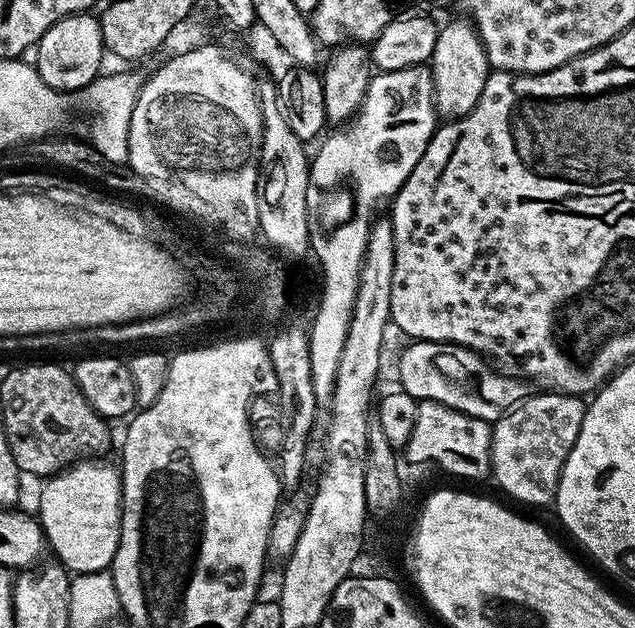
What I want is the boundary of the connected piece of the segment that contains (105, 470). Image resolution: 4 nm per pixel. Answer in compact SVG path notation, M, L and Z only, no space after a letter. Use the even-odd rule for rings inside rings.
M81 458L48 477L41 488L39 523L48 547L70 573L104 572L112 565L121 533L121 474L101 458Z

